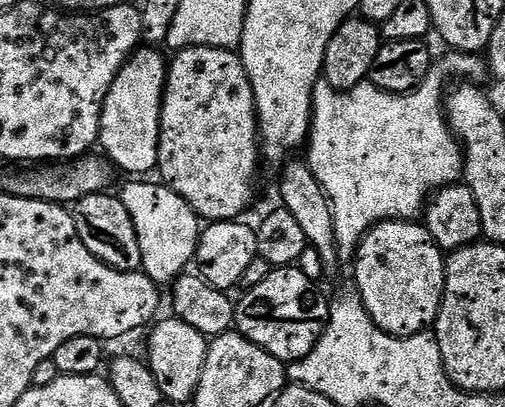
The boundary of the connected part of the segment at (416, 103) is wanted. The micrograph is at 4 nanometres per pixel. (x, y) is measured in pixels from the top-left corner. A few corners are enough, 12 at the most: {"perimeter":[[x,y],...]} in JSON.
{"perimeter":[[448,51],[410,93],[323,79],[306,164],[351,262],[464,172]]}

